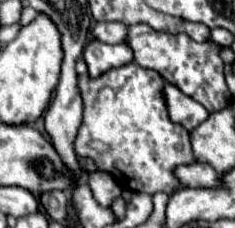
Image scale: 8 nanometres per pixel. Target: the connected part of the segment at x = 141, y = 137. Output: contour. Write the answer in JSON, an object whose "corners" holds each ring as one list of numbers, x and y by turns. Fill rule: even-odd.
{"corners":[[127,63,123,67,109,69,97,79,79,75,79,93,83,97,85,109,83,109,83,123,75,139,77,155,91,159,101,171,111,173,113,179,117,179,117,183,121,183,123,189,143,191,149,195,163,191,171,195,179,187,179,181,173,175,173,167,193,163,193,151,189,143,189,131,183,125,177,125,169,119,163,87,165,87,165,79,157,71,137,67,137,63],[97,141,101,143,101,151,95,149]]}

